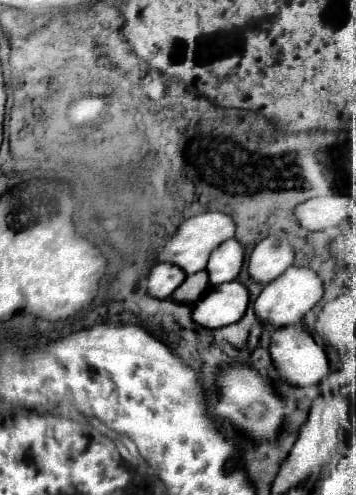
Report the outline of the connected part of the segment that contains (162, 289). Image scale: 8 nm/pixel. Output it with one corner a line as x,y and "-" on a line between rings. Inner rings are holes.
159,262
151,268
147,276
147,292
155,298
169,298
187,278
187,274
173,264

